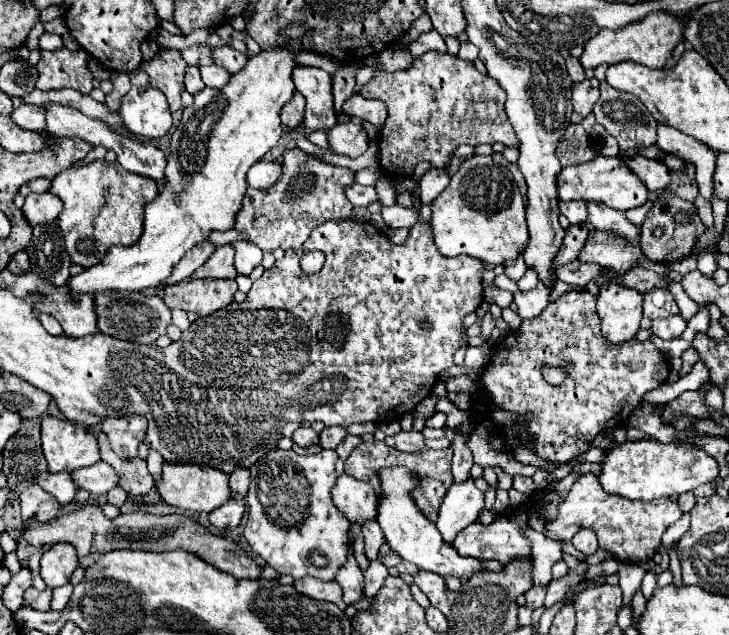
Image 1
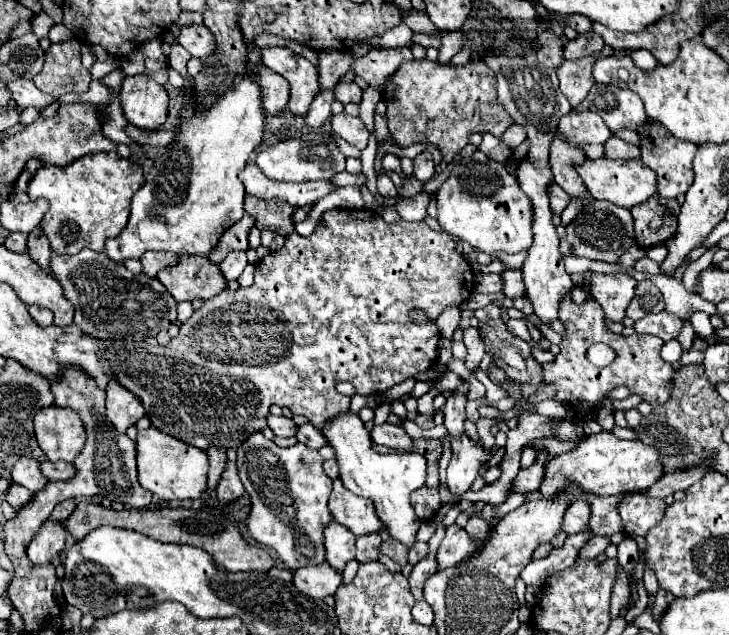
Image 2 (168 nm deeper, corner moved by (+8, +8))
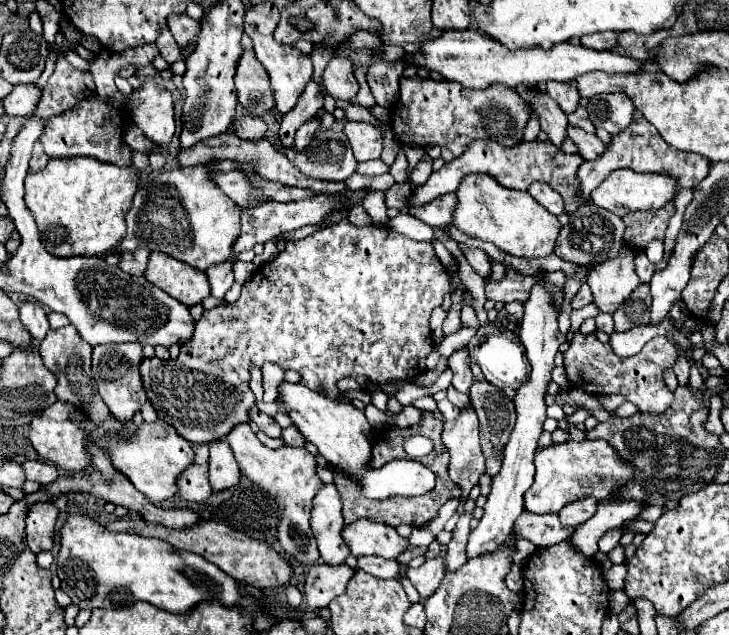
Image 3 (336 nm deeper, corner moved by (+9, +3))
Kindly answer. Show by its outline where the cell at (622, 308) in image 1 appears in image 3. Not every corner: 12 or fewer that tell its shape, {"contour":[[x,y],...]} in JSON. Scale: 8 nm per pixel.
{"contour":[[623,249],[587,273],[599,311],[615,309],[641,283]]}

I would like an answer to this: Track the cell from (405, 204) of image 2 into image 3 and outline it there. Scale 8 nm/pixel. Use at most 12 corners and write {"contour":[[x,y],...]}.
{"contour":[[445,193],[409,213],[431,227],[453,221],[457,195]]}

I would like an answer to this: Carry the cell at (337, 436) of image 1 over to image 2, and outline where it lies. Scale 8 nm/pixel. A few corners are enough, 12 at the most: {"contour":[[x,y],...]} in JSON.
{"contour":[[310,422],[298,428],[298,442],[320,450],[328,444],[324,432]]}

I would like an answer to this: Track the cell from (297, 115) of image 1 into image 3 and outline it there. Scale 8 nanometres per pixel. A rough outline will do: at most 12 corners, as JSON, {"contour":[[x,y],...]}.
{"contour":[[253,51],[235,69],[239,103],[263,117],[275,109],[269,75]]}

